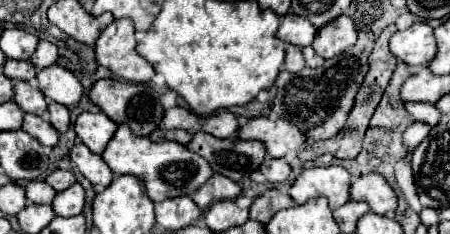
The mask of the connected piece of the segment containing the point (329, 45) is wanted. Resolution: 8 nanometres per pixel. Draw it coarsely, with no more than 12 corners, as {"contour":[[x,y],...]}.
{"contour":[[349,16],[325,24],[313,40],[323,58],[343,54],[357,42]]}

